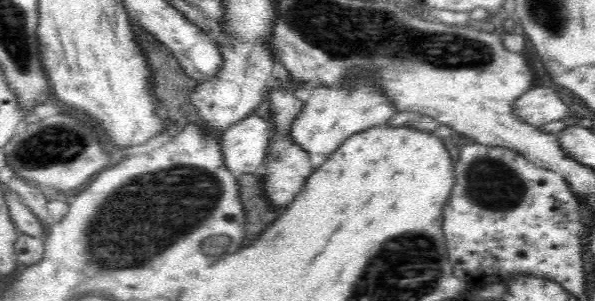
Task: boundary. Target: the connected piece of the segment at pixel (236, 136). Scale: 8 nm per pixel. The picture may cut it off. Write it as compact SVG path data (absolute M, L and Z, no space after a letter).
M251 114L229 125L218 137L226 168L236 177L262 171L273 127Z

